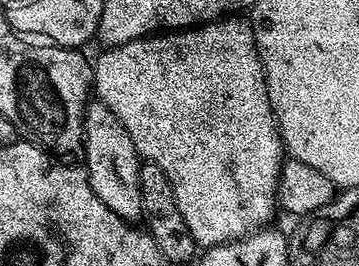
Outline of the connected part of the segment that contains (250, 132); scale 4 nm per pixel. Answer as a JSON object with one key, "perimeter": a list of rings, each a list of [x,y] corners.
{"perimeter":[[[220,17],[210,23],[201,23],[197,27],[188,27],[170,33],[156,33],[145,39],[134,39],[120,47],[100,50],[100,55],[93,59],[93,91],[98,102],[109,105],[117,121],[125,125],[125,133],[129,133],[129,141],[133,141],[140,160],[157,165],[157,169],[161,169],[165,177],[169,177],[169,185],[173,185],[177,209],[181,209],[181,217],[185,217],[185,225],[189,225],[189,233],[193,233],[196,244],[203,249],[216,247],[222,243],[235,243],[270,224],[267,222],[270,221],[271,214],[277,211],[275,194],[279,184],[279,170],[283,168],[285,162],[283,138],[279,135],[273,105],[269,101],[267,78],[255,44],[255,30],[251,28],[250,18],[231,18],[235,17]]]}

